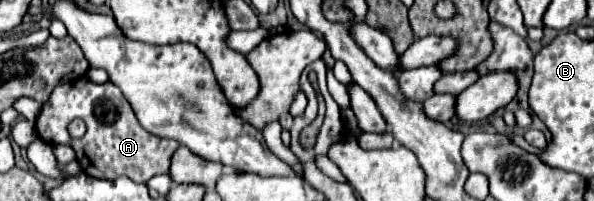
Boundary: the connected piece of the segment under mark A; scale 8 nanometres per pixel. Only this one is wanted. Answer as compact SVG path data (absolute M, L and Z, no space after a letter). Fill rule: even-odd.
M80 79L80 81L58 85L52 91L50 101L42 107L38 115L36 131L50 145L58 145L58 143L72 145L76 151L80 169L86 175L92 175L98 179L116 179L126 176L139 184L146 184L150 177L158 173L167 173L170 157L180 145L178 141L156 137L146 129L142 129L130 103L122 97L120 89L110 81L96 84ZM98 111L102 111L102 137L98 137ZM78 117L86 123L86 135L82 139L70 139L68 123Z

